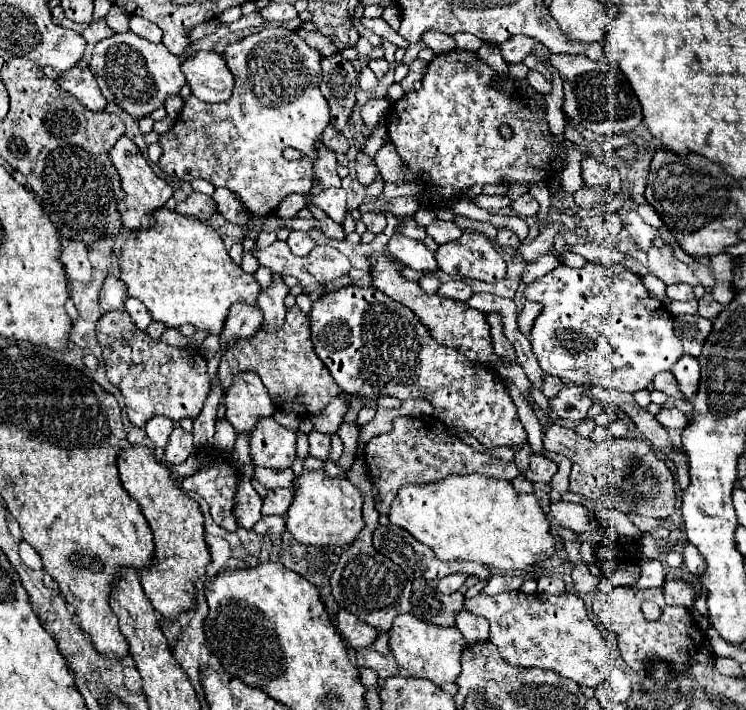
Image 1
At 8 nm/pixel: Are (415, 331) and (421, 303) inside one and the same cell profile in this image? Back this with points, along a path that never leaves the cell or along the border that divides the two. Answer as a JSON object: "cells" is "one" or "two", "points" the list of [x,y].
{"cells":"two","points":[[372,286],[412,311],[420,320],[420,323],[426,326],[434,341],[437,341],[440,345],[456,349],[464,357]]}

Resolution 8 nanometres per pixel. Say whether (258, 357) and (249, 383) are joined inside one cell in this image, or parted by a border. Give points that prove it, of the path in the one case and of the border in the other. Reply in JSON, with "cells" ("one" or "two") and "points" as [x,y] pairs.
{"cells":"two","points":[[223,396],[226,396],[238,375],[241,375],[243,372],[252,372],[258,375],[261,382],[266,386],[277,410]]}

